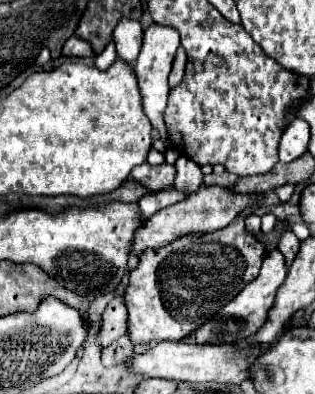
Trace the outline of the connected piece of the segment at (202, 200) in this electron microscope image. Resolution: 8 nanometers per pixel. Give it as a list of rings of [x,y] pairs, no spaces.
[[[202,185],[198,191],[194,191],[184,201],[154,213],[140,227],[140,231],[136,231],[134,247],[132,247],[130,255],[140,255],[148,247],[152,247],[152,249],[162,247],[166,243],[172,243],[172,239],[178,239],[178,237],[184,237],[184,235],[190,235],[190,233],[198,233],[198,231],[208,233],[208,231],[222,229],[228,223],[232,223],[244,209],[248,209],[250,205],[256,205],[262,199],[264,199],[264,195],[236,195],[230,187],[220,187],[220,185],[206,187],[206,185]]]

